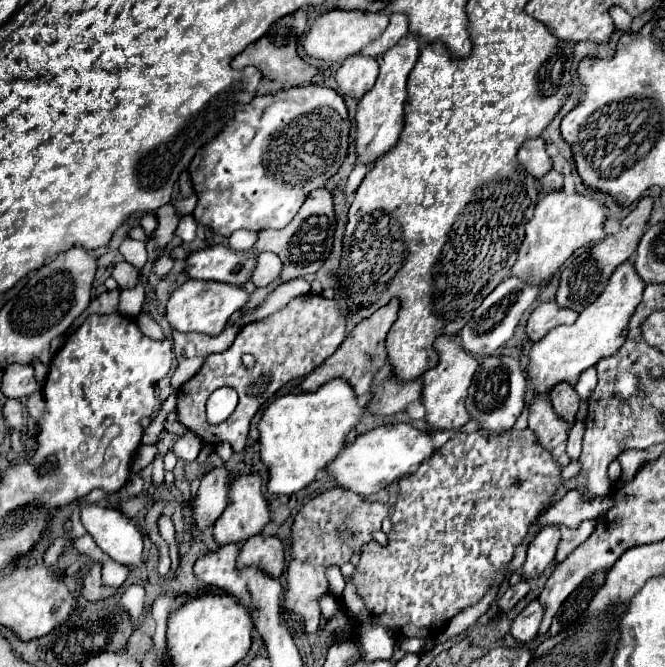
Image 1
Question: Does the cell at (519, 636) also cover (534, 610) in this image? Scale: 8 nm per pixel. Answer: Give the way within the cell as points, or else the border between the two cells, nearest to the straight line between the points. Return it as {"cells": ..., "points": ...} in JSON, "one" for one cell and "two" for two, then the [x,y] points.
{"cells":"one","points":[[523,636],[539,611]]}

